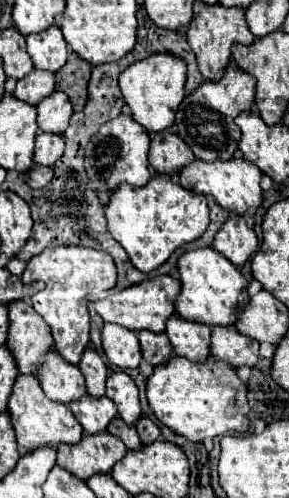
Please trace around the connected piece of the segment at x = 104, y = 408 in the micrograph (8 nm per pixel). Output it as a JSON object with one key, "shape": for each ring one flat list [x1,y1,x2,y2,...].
{"shape":[[83,396,81,400,69,404,71,412,83,426,85,434,99,434,107,430,107,424,117,418,117,408,115,404,103,396,103,398,93,398,93,396]]}

